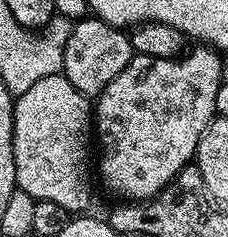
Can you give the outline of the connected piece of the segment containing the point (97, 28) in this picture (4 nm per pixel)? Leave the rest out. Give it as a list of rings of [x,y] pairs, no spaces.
[[[85,17],[73,22],[70,38],[66,40],[66,49],[62,60],[62,74],[83,95],[95,97],[126,69],[126,65],[134,54],[127,30],[110,25],[95,17]]]

